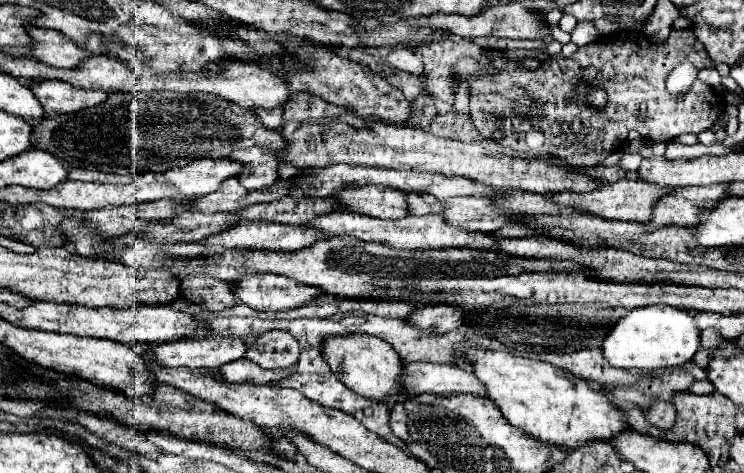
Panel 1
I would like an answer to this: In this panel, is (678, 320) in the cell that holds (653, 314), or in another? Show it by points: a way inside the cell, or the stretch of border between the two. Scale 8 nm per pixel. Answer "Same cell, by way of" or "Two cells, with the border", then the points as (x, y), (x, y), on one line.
Same cell, by way of (665, 320)

